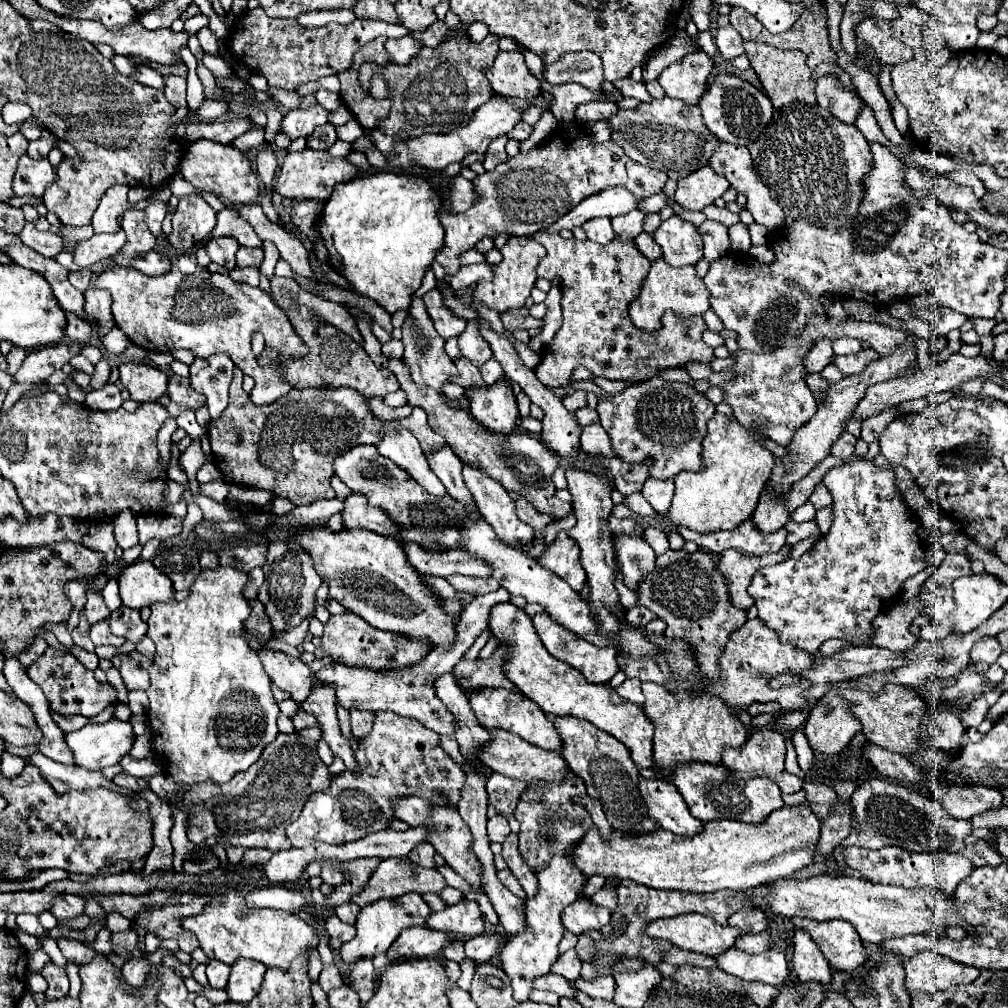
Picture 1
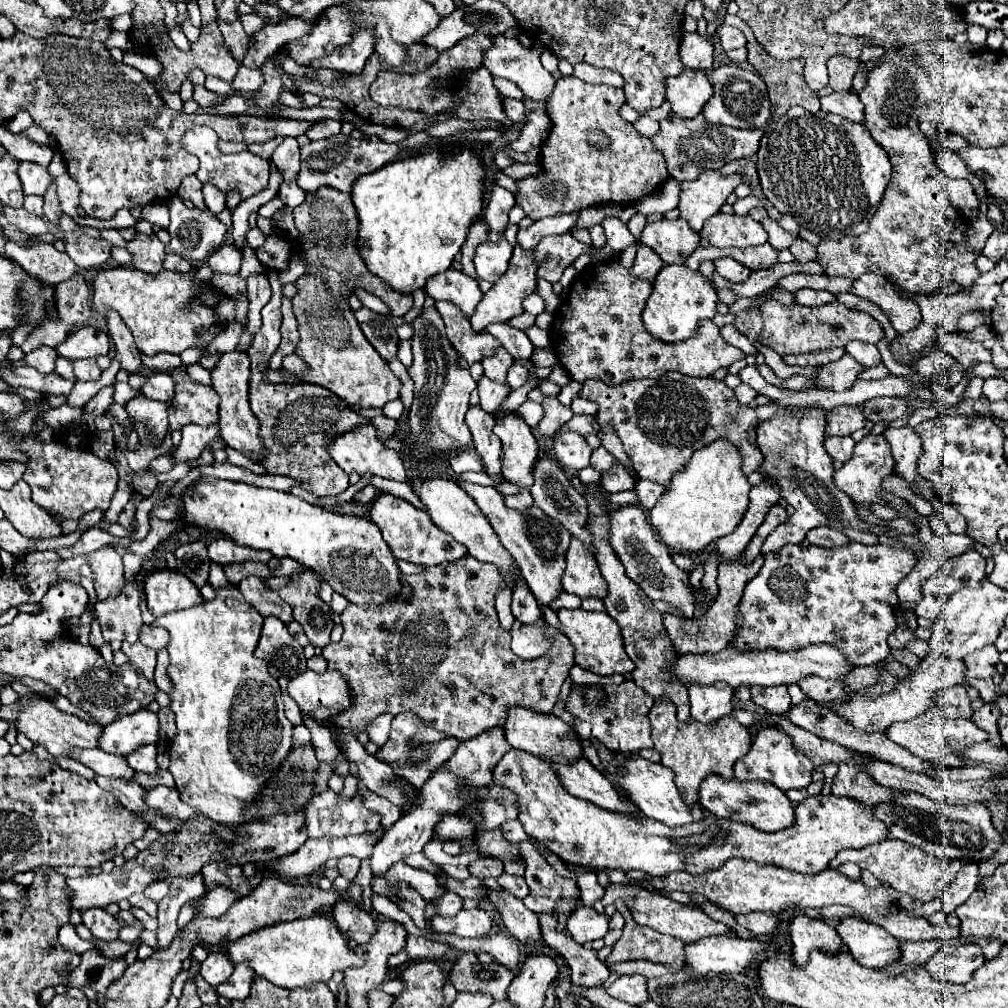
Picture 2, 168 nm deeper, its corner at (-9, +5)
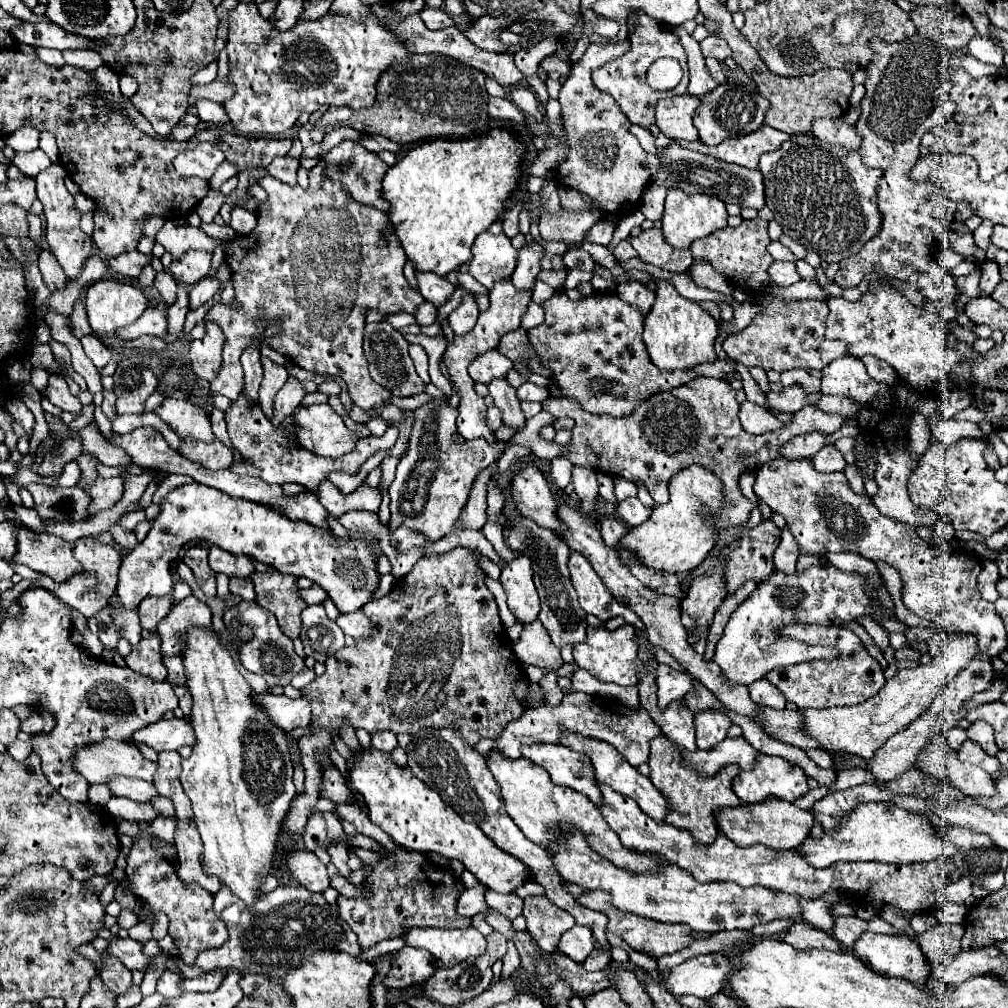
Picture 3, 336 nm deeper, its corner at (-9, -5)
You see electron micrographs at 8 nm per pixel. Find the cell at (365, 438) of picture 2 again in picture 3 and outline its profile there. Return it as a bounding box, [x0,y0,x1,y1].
[293,405,357,457]

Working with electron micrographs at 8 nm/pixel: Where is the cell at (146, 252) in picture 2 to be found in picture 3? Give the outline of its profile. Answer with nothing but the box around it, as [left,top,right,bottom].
[155,273,177,305]

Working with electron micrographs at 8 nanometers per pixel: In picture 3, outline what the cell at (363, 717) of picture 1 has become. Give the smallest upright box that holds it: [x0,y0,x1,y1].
[371,731,397,753]

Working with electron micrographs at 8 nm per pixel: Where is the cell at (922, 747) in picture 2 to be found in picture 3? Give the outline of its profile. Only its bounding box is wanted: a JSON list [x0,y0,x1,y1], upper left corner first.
[947,767,995,797]

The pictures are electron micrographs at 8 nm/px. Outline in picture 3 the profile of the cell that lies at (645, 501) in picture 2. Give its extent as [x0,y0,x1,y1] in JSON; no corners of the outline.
[615,497,651,527]

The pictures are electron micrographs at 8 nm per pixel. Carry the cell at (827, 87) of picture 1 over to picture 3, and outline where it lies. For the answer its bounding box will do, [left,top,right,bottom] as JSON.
[809,119,861,151]

